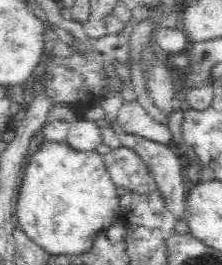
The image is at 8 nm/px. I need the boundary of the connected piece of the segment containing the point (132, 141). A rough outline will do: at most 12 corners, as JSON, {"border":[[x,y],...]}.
{"border":[[126,136],[122,146],[146,164],[170,212],[183,219],[185,166],[166,144]]}

